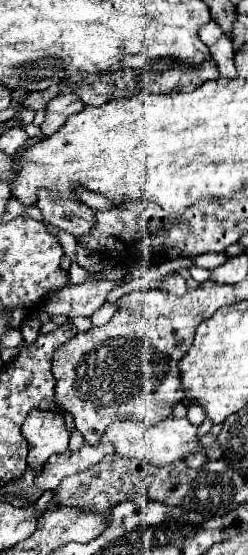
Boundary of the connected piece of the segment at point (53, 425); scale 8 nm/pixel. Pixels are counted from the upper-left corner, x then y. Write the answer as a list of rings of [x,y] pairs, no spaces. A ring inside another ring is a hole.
[[[33,409],[29,413],[21,427],[21,435],[29,447],[27,463],[35,469],[41,469],[51,455],[67,451],[71,437],[69,429],[65,427],[65,419],[57,411],[41,409]]]

